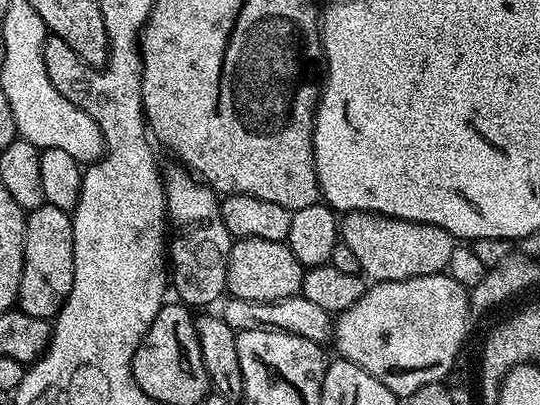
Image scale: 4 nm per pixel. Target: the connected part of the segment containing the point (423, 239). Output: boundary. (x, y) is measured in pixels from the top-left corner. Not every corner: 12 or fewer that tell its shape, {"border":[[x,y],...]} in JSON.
{"border":[[348,212],[339,239],[379,283],[442,274],[455,246],[435,225]]}

